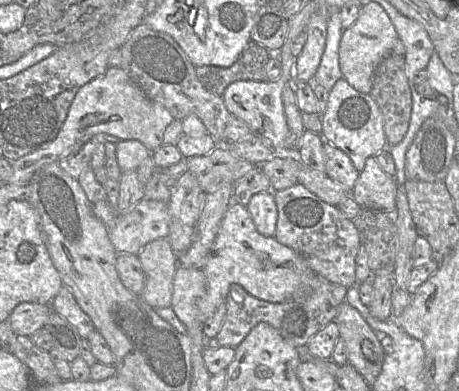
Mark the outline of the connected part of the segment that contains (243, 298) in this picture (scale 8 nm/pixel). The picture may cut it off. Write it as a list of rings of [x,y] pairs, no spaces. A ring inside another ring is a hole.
[[[311,269],[307,283],[302,283],[292,298],[285,302],[264,301],[252,296],[240,285],[232,285],[226,297],[225,320],[215,338],[221,346],[236,348],[258,323],[266,322],[289,344],[304,349],[311,337],[334,321],[338,307],[345,301],[346,294],[347,287],[321,278]]]

